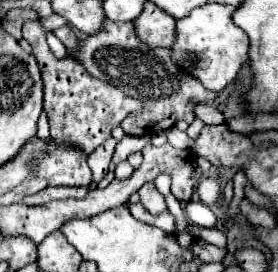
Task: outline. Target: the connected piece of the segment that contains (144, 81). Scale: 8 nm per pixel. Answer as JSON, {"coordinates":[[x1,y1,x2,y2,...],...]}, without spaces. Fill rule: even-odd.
{"coordinates":[[104,19,102,29,94,35,88,35,86,39,78,41,78,47,72,49,72,55,90,71,94,77,104,79,112,83,114,87,120,87,124,93,144,99,144,111,136,115,128,115,124,119,122,129,126,135,156,135,160,131,168,131,176,125,176,121,184,119,186,123,194,121,194,105,196,101,204,101,204,87,198,79,192,79,184,75,170,59,168,49,164,47,144,47,136,39,136,33,132,31,132,23,116,23,110,19]]}

